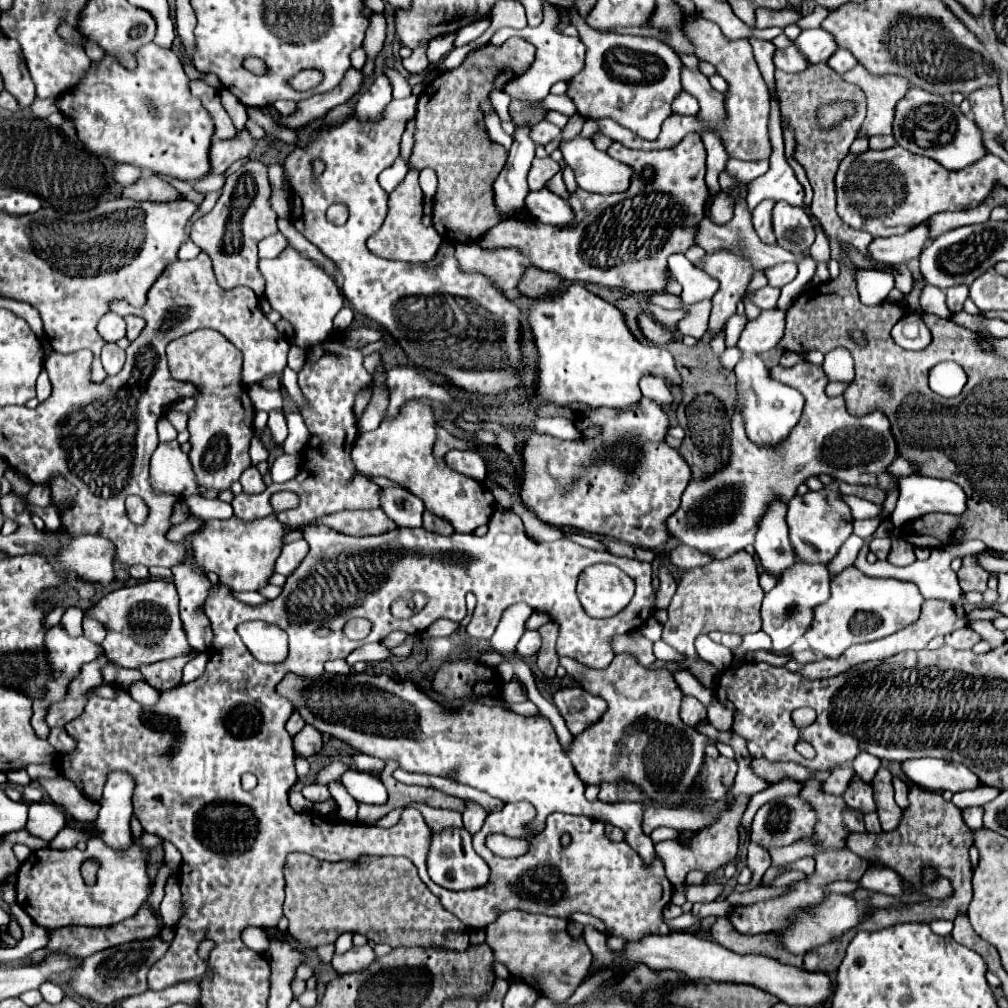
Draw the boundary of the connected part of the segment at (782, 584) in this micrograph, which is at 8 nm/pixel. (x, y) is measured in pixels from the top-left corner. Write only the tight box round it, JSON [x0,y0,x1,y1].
[761,561,829,653]

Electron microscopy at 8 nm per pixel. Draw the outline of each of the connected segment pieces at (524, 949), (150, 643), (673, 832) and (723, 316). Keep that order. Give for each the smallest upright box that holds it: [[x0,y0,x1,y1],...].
[[485,909,593,1003],[85,579,191,669],[651,827,679,843],[697,251,753,333]]

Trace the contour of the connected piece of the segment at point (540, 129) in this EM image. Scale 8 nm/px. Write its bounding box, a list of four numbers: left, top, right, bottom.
[531,121,561,145]

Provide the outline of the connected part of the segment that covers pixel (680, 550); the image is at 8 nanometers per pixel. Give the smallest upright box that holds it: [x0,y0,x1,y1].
[671,545,713,569]

